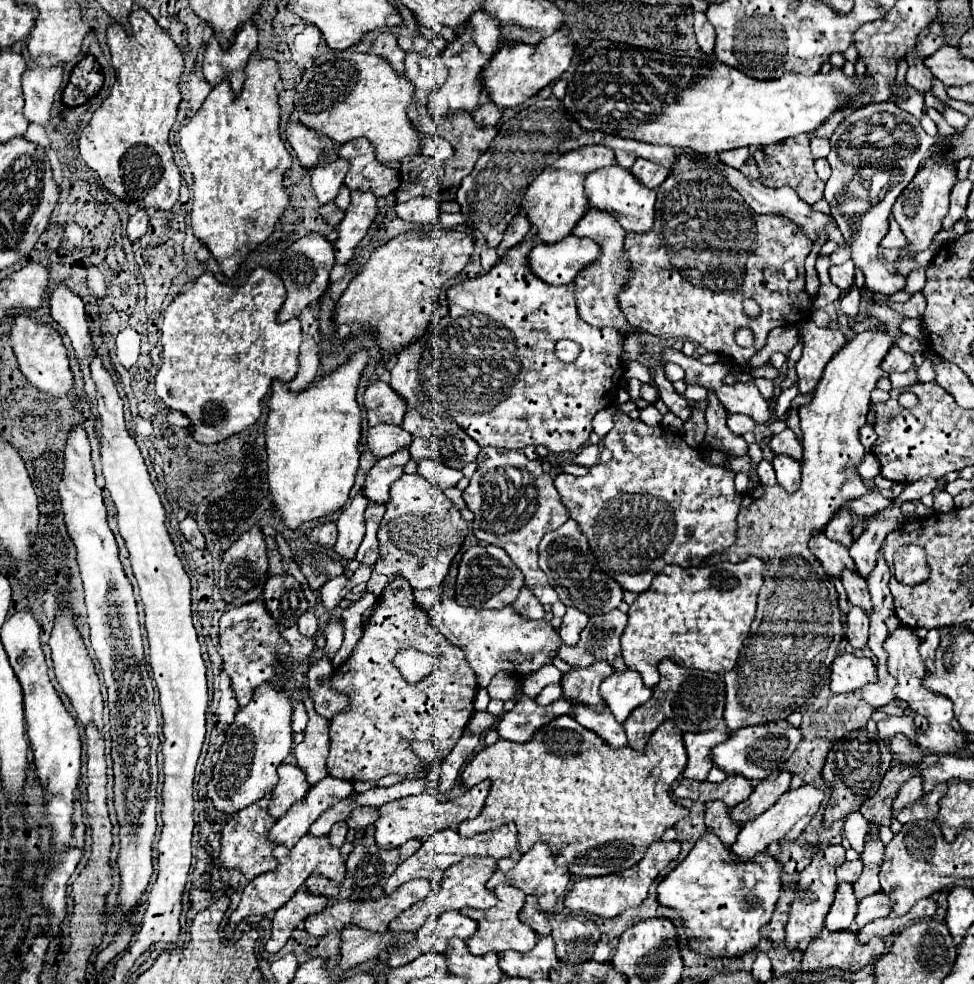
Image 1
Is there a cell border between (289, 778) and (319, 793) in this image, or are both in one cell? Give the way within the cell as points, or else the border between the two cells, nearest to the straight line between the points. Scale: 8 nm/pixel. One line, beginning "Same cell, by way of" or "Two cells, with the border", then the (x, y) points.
Two cells, with the border (277, 819), (283, 817), (283, 815), (287, 813), (288, 808), (292, 806), (292, 804), (299, 802), (306, 795), (306, 792), (308, 792), (311, 785)

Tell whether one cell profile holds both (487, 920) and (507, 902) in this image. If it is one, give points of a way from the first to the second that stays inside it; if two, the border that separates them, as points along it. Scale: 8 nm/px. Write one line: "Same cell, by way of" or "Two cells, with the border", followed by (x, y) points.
Same cell, by way of (502, 915)

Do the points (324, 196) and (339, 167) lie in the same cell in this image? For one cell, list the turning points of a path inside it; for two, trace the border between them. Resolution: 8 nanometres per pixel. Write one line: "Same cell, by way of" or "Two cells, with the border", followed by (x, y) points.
Same cell, by way of (328, 195), (336, 181)

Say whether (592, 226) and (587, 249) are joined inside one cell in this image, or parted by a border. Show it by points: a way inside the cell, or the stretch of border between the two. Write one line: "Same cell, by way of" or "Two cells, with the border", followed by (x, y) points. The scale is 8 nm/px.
Two cells, with the border (572, 233), (574, 236), (591, 238), (602, 249), (600, 258), (591, 266), (584, 268), (574, 278), (574, 281)

